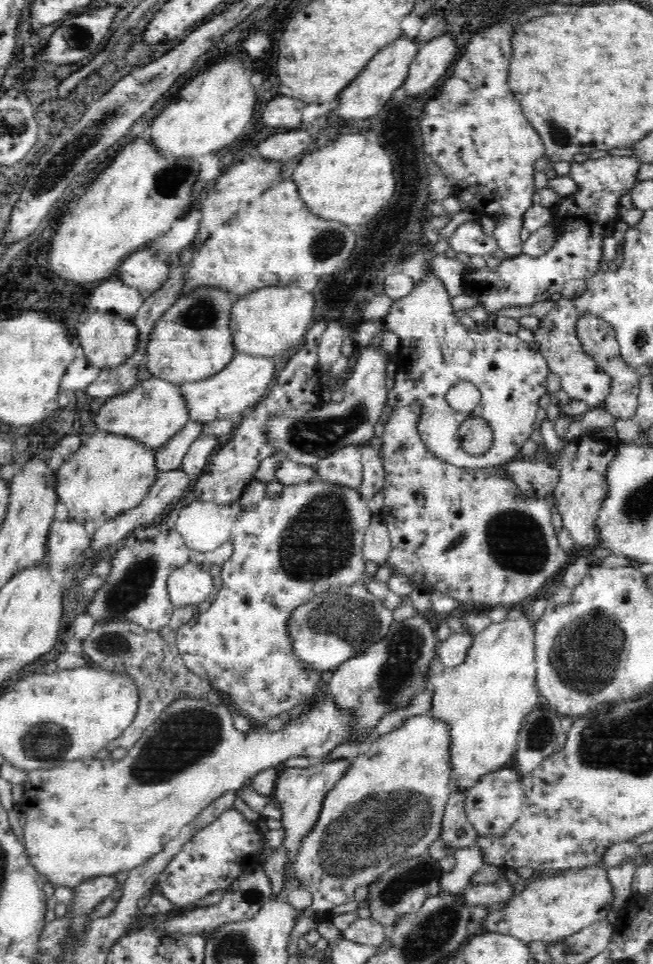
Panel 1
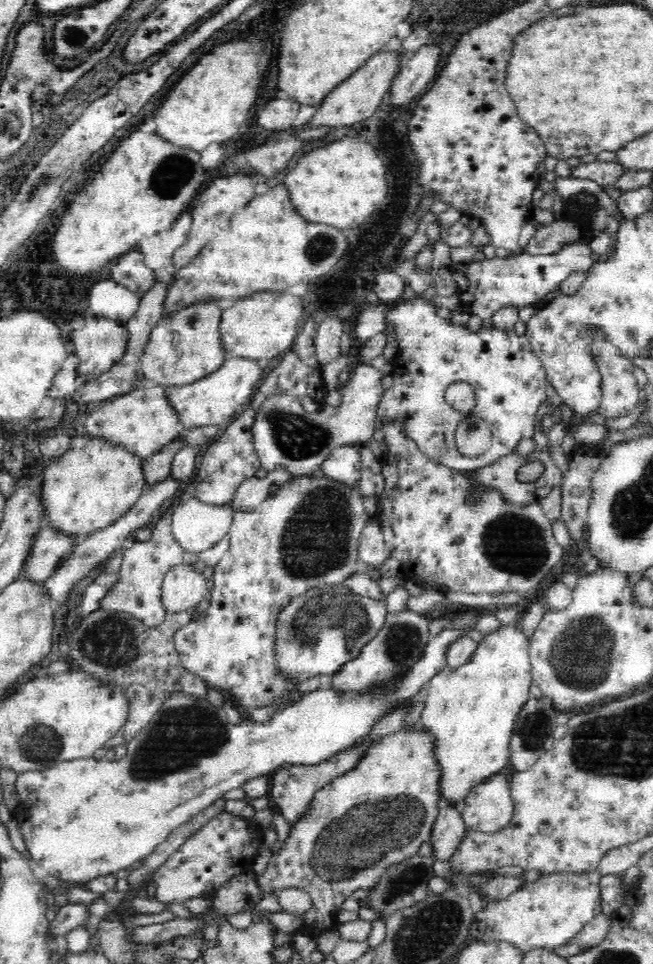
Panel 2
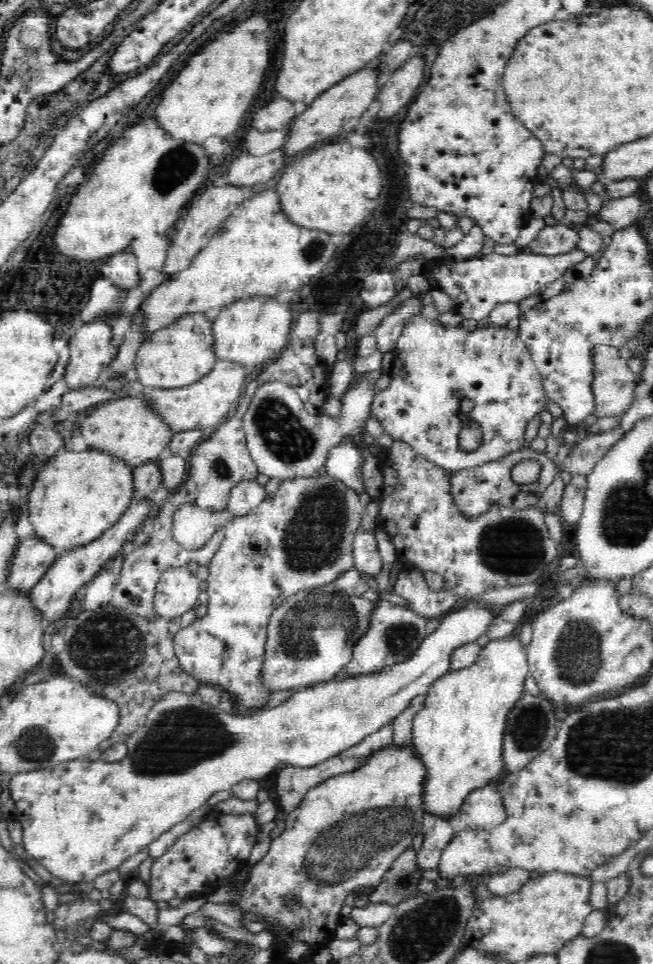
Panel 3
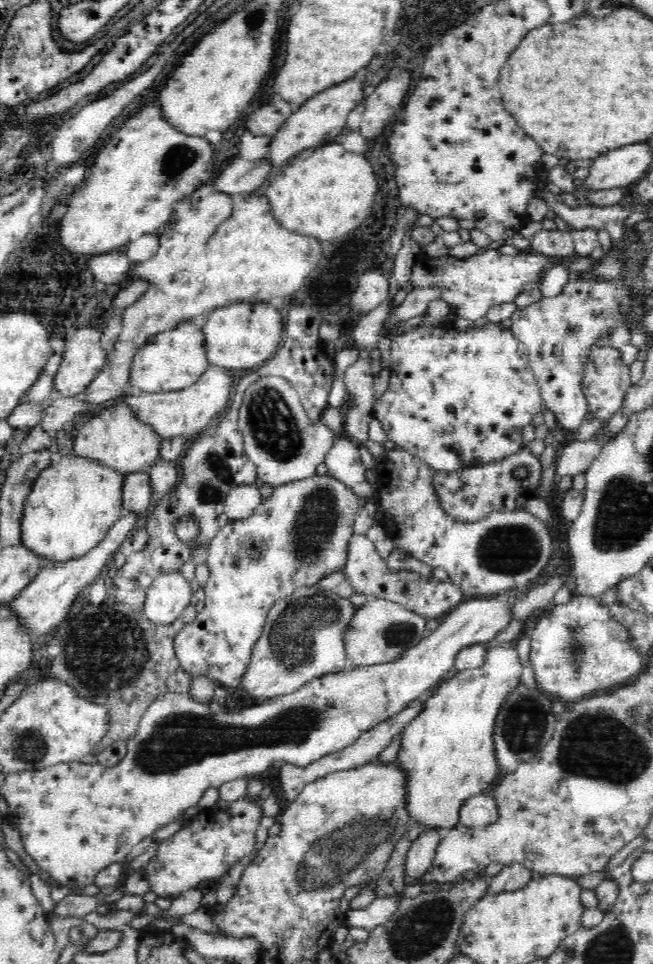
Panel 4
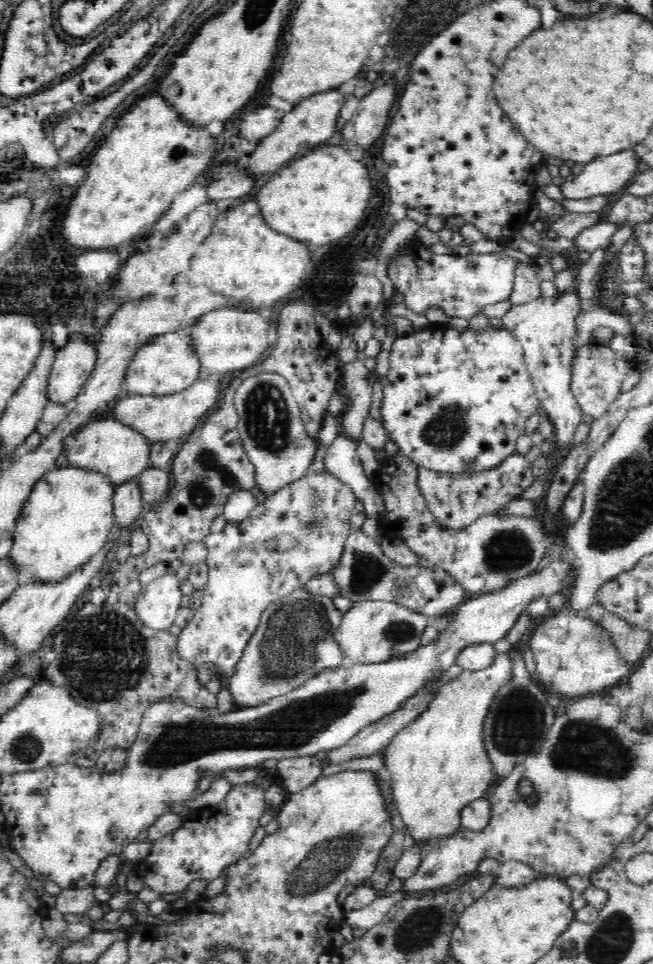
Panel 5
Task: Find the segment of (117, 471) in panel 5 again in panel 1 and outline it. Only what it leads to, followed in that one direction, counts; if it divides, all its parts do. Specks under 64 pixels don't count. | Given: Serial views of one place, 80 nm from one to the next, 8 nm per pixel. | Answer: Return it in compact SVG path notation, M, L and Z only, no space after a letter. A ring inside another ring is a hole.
M154 378L138 383L128 392L111 397L98 408L94 415L95 430L133 440L150 453L158 451L188 422L187 410L179 396L178 387Z

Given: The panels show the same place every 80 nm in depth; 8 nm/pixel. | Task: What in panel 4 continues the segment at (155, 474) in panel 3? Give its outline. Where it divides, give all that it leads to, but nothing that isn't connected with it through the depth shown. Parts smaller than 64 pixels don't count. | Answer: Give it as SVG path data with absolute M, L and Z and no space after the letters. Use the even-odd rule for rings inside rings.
M147 471L123 477L120 504L124 514L142 517L153 506Z

